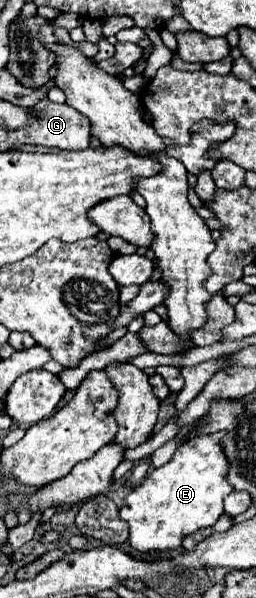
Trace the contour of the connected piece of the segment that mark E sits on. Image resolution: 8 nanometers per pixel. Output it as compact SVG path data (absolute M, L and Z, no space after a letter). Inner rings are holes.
M214 433L210 437L206 435L198 435L190 441L186 441L184 445L178 447L178 451L174 453L172 461L154 469L148 475L148 481L144 481L142 485L138 485L132 493L128 493L124 497L124 505L120 507L120 517L124 521L128 521L130 525L130 537L128 543L140 551L140 553L148 553L148 551L170 551L170 549L178 549L182 547L182 539L186 535L192 535L204 527L212 527L218 517L222 515L222 501L224 497L232 491L230 483L226 481L226 455L222 453L222 447L218 445L218 441L222 439L222 433Z

